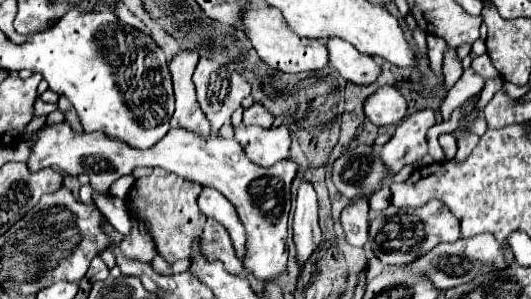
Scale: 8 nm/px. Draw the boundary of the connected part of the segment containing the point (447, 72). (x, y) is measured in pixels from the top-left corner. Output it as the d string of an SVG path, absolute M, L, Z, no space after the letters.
M447 47L445 57L443 57L443 75L445 75L445 91L451 89L451 85L461 77L463 73L463 65L461 61L457 61L457 49L455 47Z

